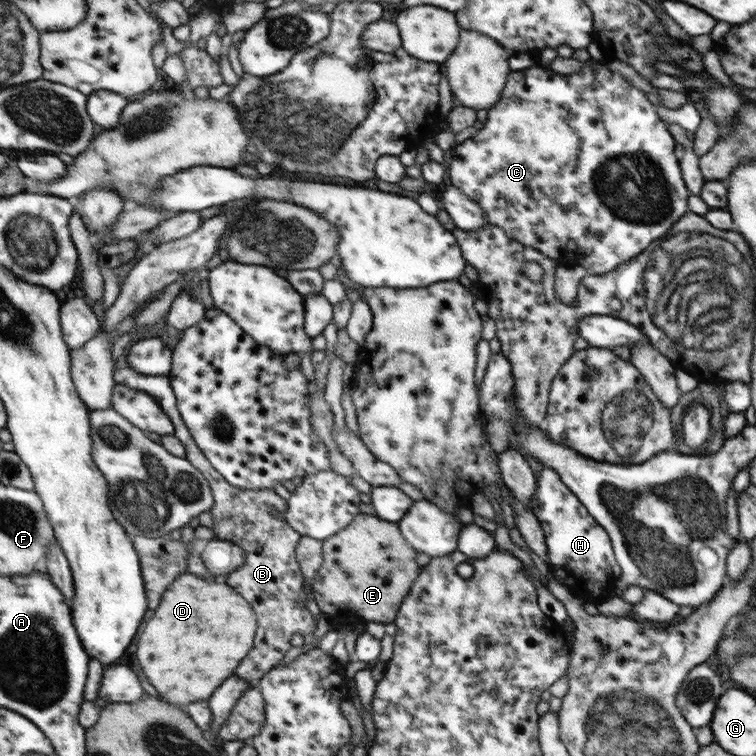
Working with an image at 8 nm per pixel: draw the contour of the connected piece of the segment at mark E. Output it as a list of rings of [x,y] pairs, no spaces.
[[[357,513],[345,528],[322,540],[321,566],[316,570],[311,584],[320,612],[327,616],[336,629],[367,622],[392,623],[400,602],[419,572],[414,559],[417,552],[413,552],[413,549],[395,524],[383,519],[377,520],[375,514]]]

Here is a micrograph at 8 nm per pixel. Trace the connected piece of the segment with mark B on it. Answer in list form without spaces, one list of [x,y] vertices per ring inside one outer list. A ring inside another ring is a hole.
[[[120,357],[114,369],[115,380],[119,384],[130,386],[132,389],[148,392],[161,401],[161,407],[170,417],[174,426],[172,433],[185,449],[187,462],[192,463],[206,477],[213,495],[213,505],[208,511],[212,516],[212,525],[209,528],[214,532],[215,539],[234,542],[244,550],[244,563],[233,572],[221,579],[227,586],[233,587],[255,611],[257,618],[257,634],[253,648],[246,654],[239,664],[236,675],[254,685],[266,672],[269,672],[283,658],[291,645],[291,634],[299,633],[301,636],[313,632],[315,622],[307,608],[303,606],[303,592],[301,592],[301,573],[294,550],[297,548],[301,536],[285,522],[277,512],[286,510],[285,499],[275,494],[274,490],[241,490],[231,486],[210,465],[210,461],[198,449],[191,436],[189,428],[180,418],[176,407],[176,400],[166,375],[147,376],[135,370],[127,358]],[[301,594],[301,602],[299,602]]]

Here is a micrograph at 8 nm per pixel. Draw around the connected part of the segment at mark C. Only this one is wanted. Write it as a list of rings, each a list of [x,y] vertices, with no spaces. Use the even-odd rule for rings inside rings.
[[[589,58],[578,72],[567,75],[539,66],[510,71],[506,88],[502,90],[498,101],[487,109],[483,127],[459,138],[452,146],[453,155],[447,167],[447,174],[449,174],[450,184],[470,198],[485,213],[485,219],[489,225],[497,226],[519,244],[537,250],[558,264],[581,266],[590,275],[603,275],[623,262],[637,257],[653,240],[663,236],[671,228],[671,224],[677,222],[687,212],[685,200],[689,192],[685,190],[681,180],[679,164],[673,154],[673,144],[675,142],[671,140],[671,135],[665,130],[663,122],[655,114],[654,106],[647,101],[646,95],[630,85],[619,73],[609,71],[604,61],[598,62]]]

